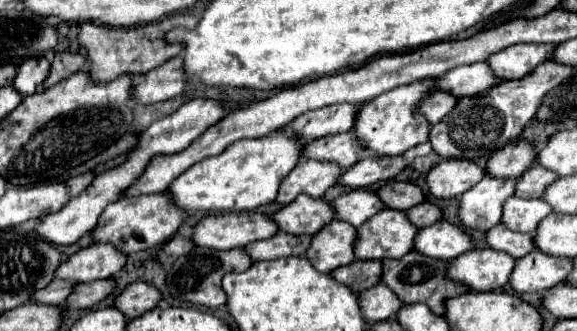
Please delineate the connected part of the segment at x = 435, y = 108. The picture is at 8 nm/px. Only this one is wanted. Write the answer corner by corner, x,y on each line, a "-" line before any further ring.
434,91
422,99
422,105
418,105
418,111
428,119
430,125
436,125
446,113
452,111
456,105
456,97
444,91

